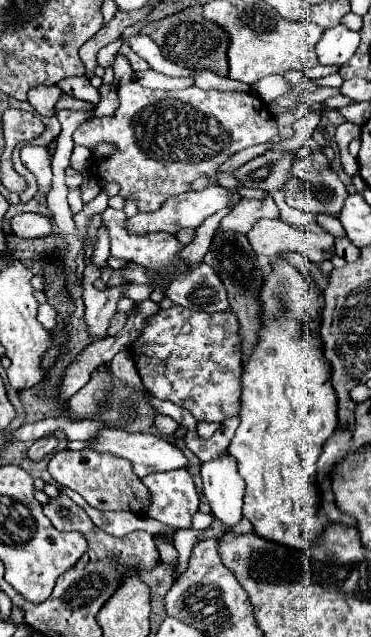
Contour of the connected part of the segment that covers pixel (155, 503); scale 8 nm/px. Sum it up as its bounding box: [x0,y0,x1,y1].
[144,468,198,530]

